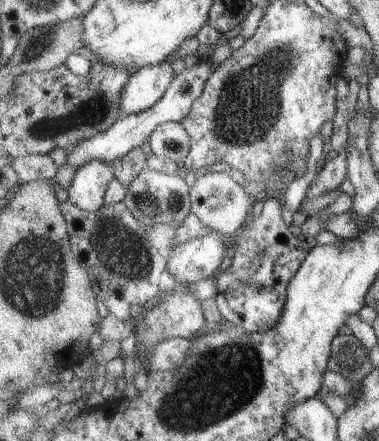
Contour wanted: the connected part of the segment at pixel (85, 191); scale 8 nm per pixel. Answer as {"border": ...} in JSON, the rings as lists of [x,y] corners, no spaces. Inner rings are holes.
{"border":[[[94,160],[78,170],[69,193],[74,202],[84,211],[97,212],[104,206],[108,188],[115,176],[115,168],[110,163]]]}

